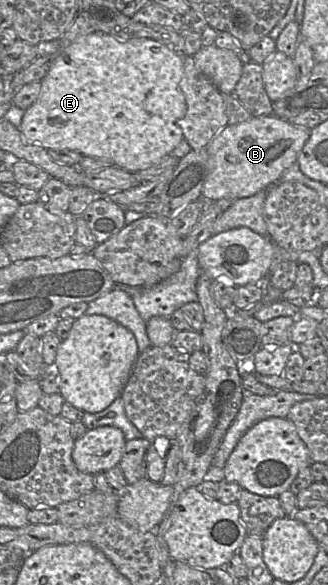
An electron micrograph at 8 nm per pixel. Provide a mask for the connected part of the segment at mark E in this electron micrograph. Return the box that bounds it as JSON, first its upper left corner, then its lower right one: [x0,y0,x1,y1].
[17,31,187,173]

